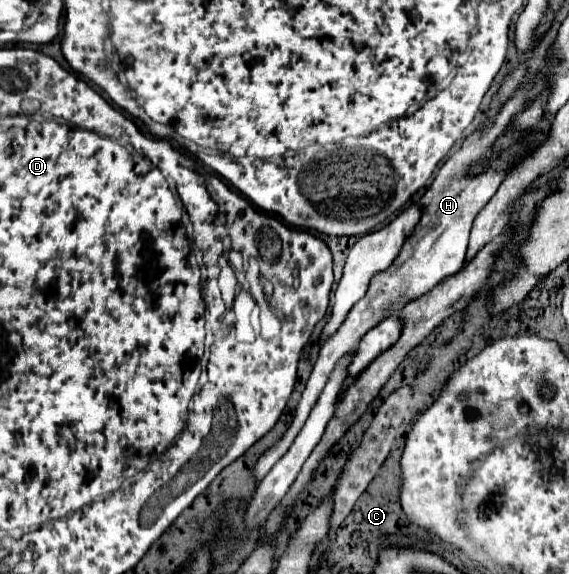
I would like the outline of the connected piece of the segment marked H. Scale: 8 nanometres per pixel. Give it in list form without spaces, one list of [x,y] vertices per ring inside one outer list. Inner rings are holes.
[[[540,80],[528,82],[524,86],[524,90],[518,92],[516,98],[510,98],[498,110],[498,114],[492,118],[492,126],[488,130],[484,130],[484,134],[480,134],[480,130],[472,132],[464,140],[464,146],[456,154],[452,154],[444,162],[444,166],[438,170],[430,190],[420,198],[420,204],[424,206],[424,214],[420,218],[420,224],[416,226],[414,234],[406,240],[400,256],[394,260],[394,264],[386,272],[380,272],[372,278],[366,296],[360,302],[356,302],[356,306],[350,310],[350,314],[348,314],[346,322],[340,326],[340,330],[320,348],[320,356],[314,364],[314,370],[312,370],[308,384],[302,392],[302,398],[294,410],[292,424],[288,426],[286,434],[276,442],[276,446],[272,446],[272,450],[266,450],[264,458],[260,458],[260,462],[256,462],[256,484],[260,484],[264,474],[268,474],[268,470],[288,452],[288,446],[292,446],[296,434],[300,432],[300,426],[304,426],[312,406],[316,404],[316,398],[320,396],[320,390],[324,390],[324,386],[328,382],[328,374],[332,374],[332,370],[336,368],[336,362],[340,362],[340,358],[344,358],[344,354],[348,354],[348,350],[352,350],[352,346],[356,346],[368,330],[372,330],[380,320],[384,320],[384,310],[388,310],[388,306],[396,306],[396,310],[392,310],[392,314],[388,314],[388,316],[396,316],[400,312],[400,306],[404,306],[404,302],[408,302],[408,298],[418,298],[420,294],[428,294],[428,290],[432,290],[432,286],[436,286],[436,282],[444,280],[448,274],[456,274],[456,270],[462,268],[472,222],[474,222],[476,214],[484,208],[484,204],[496,194],[502,180],[506,178],[504,168],[514,158],[514,154],[522,150],[522,140],[516,146],[512,146],[508,152],[504,152],[494,162],[494,166],[488,172],[480,174],[478,178],[474,178],[474,180],[464,178],[464,172],[468,166],[484,160],[484,156],[488,154],[488,148],[508,128],[510,118],[516,112],[520,112],[526,106],[528,98],[536,96],[542,90],[542,86],[544,86],[544,82],[540,82]]]

